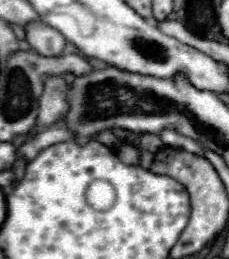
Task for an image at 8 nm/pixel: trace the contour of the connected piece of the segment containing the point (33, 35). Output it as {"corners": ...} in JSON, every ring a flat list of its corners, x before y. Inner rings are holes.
{"corners":[[34,20,34,22,28,22,28,24,24,26,24,30,26,30,26,40,28,40,28,44,30,44,36,52,40,52,42,56,58,56,58,54,62,54,66,40,64,40,64,36,62,36,58,30,54,30,52,26]]}

